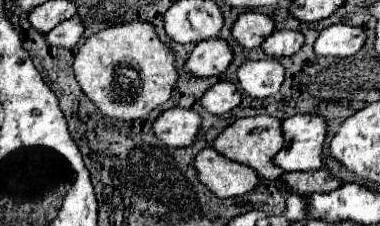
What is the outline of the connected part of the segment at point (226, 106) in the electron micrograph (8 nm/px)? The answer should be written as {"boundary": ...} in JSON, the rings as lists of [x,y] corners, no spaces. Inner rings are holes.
{"boundary":[[[217,82],[203,94],[201,104],[211,114],[225,114],[241,104],[241,92],[231,82]]]}

